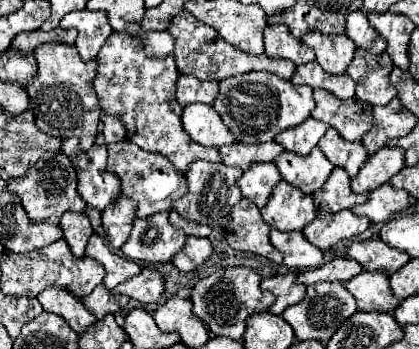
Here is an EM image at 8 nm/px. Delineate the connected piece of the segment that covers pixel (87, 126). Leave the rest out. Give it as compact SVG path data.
M40 45L34 53L38 61L38 75L28 85L28 95L34 103L34 115L36 125L46 133L54 135L58 139L78 137L80 147L88 151L94 145L94 139L98 135L98 123L100 123L100 107L98 97L94 93L92 79L96 75L96 61L84 63L72 45Z

